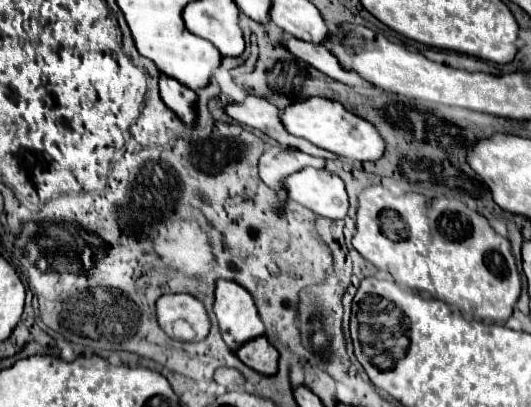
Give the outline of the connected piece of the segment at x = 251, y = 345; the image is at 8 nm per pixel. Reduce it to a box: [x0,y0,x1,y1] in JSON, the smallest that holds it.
[236,336,278,374]

